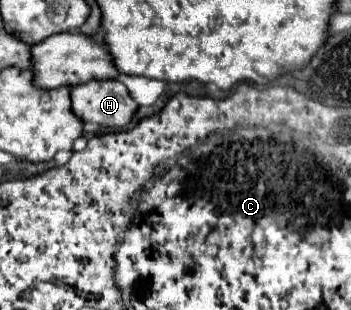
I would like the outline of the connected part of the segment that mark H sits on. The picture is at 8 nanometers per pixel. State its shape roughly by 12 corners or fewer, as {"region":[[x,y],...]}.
{"region":[[120,80],[74,86],[82,122],[126,126],[138,110]]}

